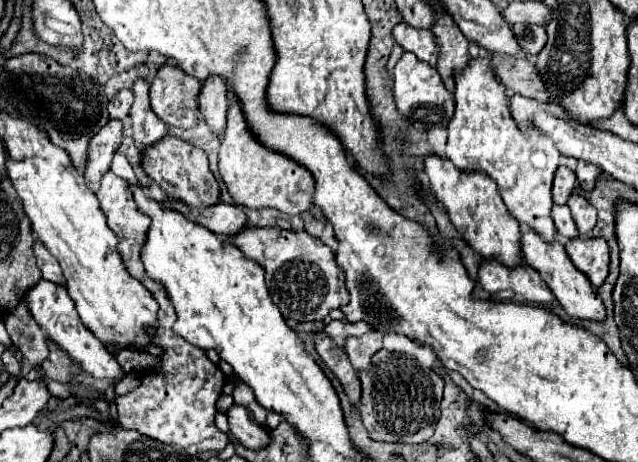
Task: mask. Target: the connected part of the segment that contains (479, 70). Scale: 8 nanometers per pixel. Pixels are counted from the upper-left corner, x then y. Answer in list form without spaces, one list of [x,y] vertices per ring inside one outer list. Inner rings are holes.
[[[482,54],[470,58],[464,70],[456,70],[454,76],[454,96],[456,112],[448,124],[448,144],[446,156],[460,170],[482,170],[486,172],[500,190],[500,196],[508,212],[518,220],[536,230],[546,242],[552,242],[556,236],[554,222],[550,220],[552,210],[552,180],[558,168],[560,152],[542,136],[542,132],[522,132],[514,124],[510,112],[510,98],[506,88],[492,72],[490,56]]]

